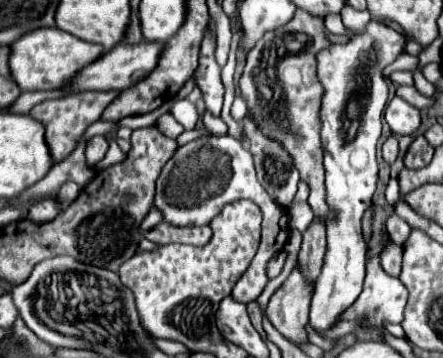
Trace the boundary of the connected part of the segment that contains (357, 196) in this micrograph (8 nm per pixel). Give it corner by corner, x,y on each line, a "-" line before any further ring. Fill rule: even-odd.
370,21
364,31
348,31
350,41
340,45
340,43
330,43
326,49
322,49
316,55
318,61
318,81
324,89
322,95
322,105
320,105
320,137
322,137
322,149
324,149
324,171
326,171
326,203
330,207
328,219
326,219
326,235
328,235
328,247
324,255
324,265
322,265
322,275
316,279
316,291
312,297
310,305
310,317
308,325
312,329
332,329
334,323
338,321
338,315
348,309
360,295
362,291
362,281
364,281
364,265
366,265
366,241
362,235
362,217
366,209
370,207
372,195
376,191
376,181
378,181
378,165
376,165
376,141
382,131
382,111
390,99
390,89
388,89
388,79
382,75
384,67
396,61
396,57
402,53
406,39
396,33
394,29
384,27
378,21
-
370,51
376,51
376,61
368,67
368,81
362,85
362,91
368,95
368,101
364,103
364,115
360,117
360,123
356,123
356,129
346,127
346,111
348,111
348,95
356,89
360,89
358,81
354,79
354,73
360,67
360,61
366,61

